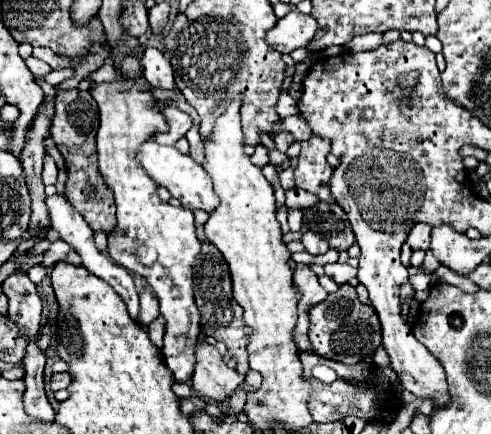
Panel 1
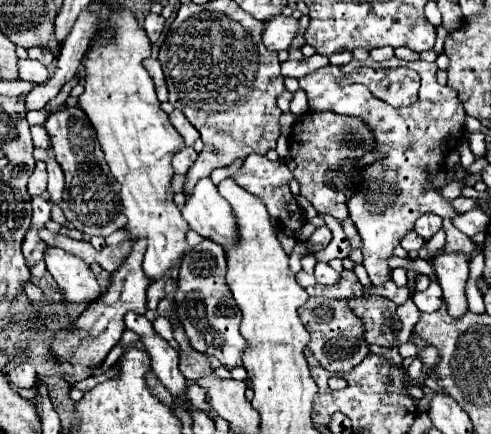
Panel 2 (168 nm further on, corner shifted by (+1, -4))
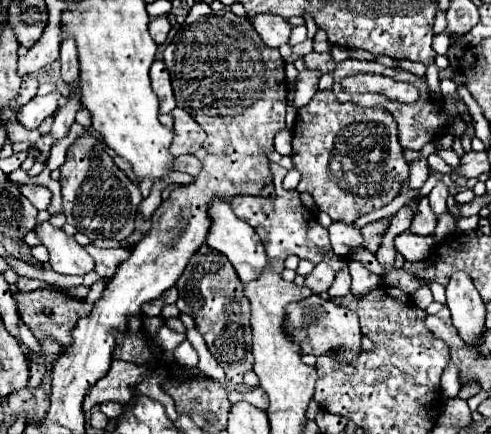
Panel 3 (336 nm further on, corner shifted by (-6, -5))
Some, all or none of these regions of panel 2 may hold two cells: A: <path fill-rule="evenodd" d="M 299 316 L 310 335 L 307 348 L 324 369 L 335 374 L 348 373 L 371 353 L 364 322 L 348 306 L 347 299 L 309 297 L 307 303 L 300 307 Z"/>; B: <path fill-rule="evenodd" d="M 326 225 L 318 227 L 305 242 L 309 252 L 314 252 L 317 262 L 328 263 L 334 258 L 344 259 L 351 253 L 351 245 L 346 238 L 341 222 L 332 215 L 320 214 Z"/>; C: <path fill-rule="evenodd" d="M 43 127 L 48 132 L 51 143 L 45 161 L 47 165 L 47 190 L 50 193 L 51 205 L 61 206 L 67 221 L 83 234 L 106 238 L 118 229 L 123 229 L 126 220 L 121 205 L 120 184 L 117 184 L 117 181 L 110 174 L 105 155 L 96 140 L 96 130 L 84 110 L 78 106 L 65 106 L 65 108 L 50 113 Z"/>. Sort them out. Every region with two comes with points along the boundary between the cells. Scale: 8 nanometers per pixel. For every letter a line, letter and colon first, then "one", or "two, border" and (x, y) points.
A: one
B: two, border (325, 226), (329, 229), (332, 237), (328, 244), (314, 252)
C: two, border (51, 146), (55, 161), (64, 176), (61, 205)

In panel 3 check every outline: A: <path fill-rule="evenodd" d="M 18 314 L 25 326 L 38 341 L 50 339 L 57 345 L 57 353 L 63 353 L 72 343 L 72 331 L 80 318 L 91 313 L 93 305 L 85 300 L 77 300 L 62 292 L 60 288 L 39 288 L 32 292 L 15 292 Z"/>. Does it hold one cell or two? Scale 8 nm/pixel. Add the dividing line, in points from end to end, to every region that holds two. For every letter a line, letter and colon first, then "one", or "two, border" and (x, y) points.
A: one

